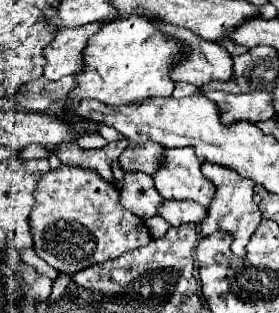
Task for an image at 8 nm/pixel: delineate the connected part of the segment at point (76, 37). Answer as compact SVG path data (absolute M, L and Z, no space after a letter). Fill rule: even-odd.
M97 22L79 26L79 28L57 28L57 34L55 34L53 42L45 48L45 60L47 60L47 64L43 66L43 76L49 78L49 80L59 80L61 76L79 72L81 66L83 66L83 48L85 48L87 40L93 34L97 34L97 30L99 30Z

